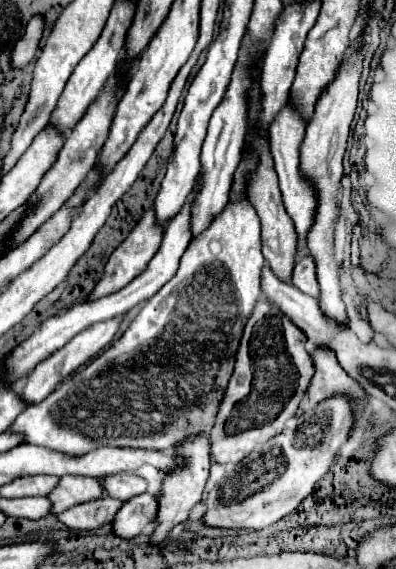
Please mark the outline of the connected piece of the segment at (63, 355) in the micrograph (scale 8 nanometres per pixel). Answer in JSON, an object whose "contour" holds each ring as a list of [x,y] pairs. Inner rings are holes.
{"contour":[[[116,316],[116,318],[112,318],[112,320],[98,322],[98,324],[90,326],[90,328],[86,328],[86,330],[82,330],[82,332],[76,334],[62,350],[50,354],[46,360],[42,360],[42,362],[34,368],[34,372],[30,372],[30,376],[26,378],[26,382],[24,382],[22,390],[20,390],[22,398],[28,400],[28,402],[32,402],[32,404],[38,404],[38,400],[44,400],[60,382],[64,382],[72,372],[76,372],[80,366],[84,366],[90,358],[94,358],[102,348],[106,348],[106,346],[110,344],[110,340],[114,338],[114,334],[116,334],[116,330],[118,330],[120,320],[122,320],[122,316]]]}

